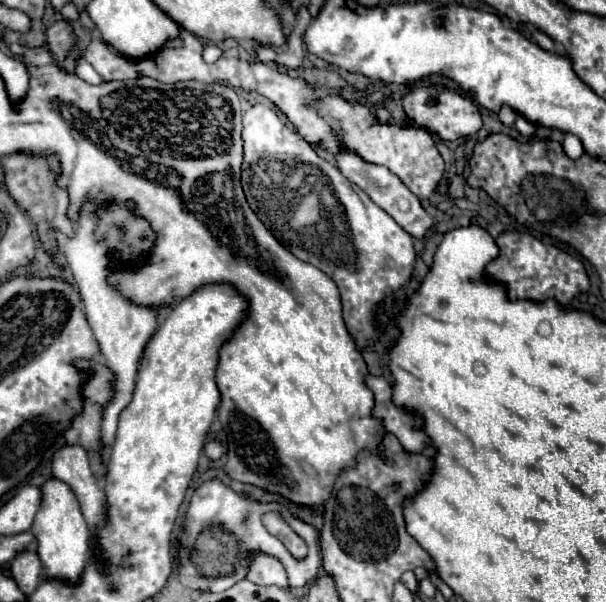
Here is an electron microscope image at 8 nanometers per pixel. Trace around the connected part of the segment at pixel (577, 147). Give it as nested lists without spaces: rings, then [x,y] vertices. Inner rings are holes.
[[[566,134],[562,146],[564,146],[564,152],[566,152],[572,160],[576,160],[576,158],[580,158],[580,156],[584,154],[584,146],[582,146],[582,142],[580,142],[574,134]]]

